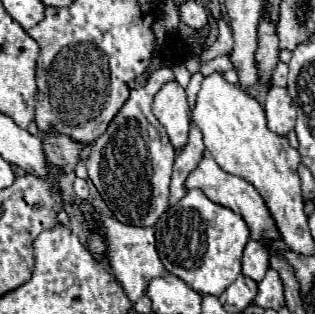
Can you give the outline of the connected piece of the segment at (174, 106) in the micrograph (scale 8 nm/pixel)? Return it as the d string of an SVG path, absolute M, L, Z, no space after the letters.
M176 81L166 83L156 93L152 111L154 111L156 119L162 123L162 127L166 129L174 149L182 151L188 141L188 129L190 129L188 103L186 103L184 89Z

